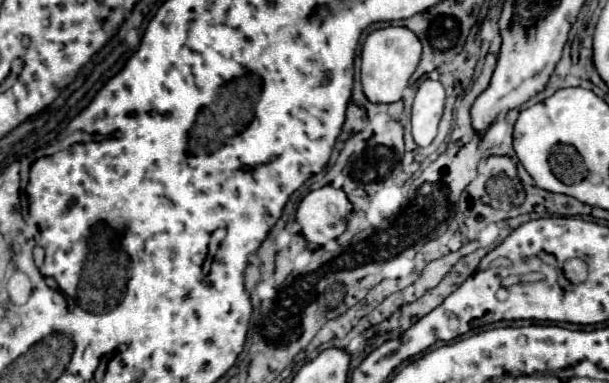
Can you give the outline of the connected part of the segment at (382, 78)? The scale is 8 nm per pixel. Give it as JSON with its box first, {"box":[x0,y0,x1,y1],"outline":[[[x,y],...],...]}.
{"box":[361,26,421,104],"outline":[[[387,26],[371,32],[361,50],[361,84],[363,92],[373,104],[391,104],[401,100],[421,58],[419,38],[405,26]]]}

